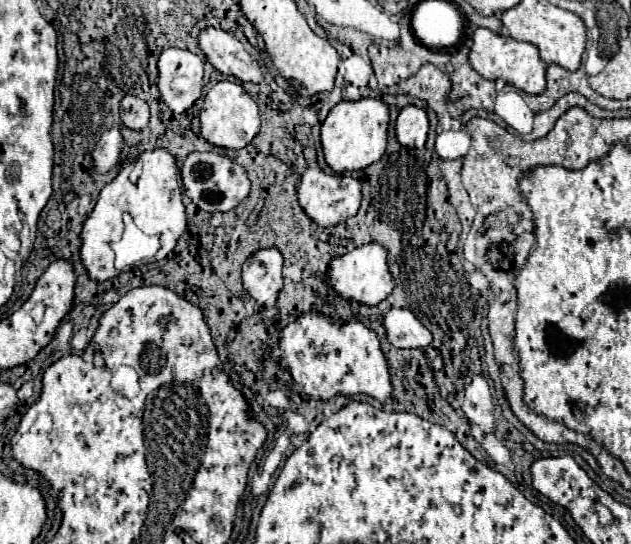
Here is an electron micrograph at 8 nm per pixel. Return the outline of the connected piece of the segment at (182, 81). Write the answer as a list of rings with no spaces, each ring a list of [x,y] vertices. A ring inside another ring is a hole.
[[[165,48],[159,56],[157,88],[163,102],[175,112],[189,110],[203,90],[203,64],[205,60],[189,50]]]

